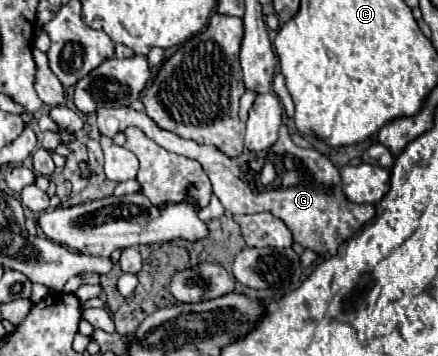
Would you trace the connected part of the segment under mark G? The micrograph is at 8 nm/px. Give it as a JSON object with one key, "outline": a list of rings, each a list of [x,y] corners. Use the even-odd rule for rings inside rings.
{"outline":[[[130,107],[98,109],[96,119],[98,119],[100,133],[106,137],[114,137],[118,131],[126,129],[128,125],[136,125],[164,149],[200,161],[202,169],[212,181],[214,195],[220,199],[226,211],[230,211],[232,215],[262,213],[262,211],[276,215],[288,225],[296,243],[300,243],[304,249],[312,249],[322,259],[334,257],[340,243],[350,239],[358,229],[362,229],[376,215],[374,205],[360,205],[348,201],[342,191],[340,171],[332,165],[332,161],[316,149],[298,147],[290,139],[286,125],[280,127],[280,137],[268,151],[260,151],[260,153],[244,151],[240,157],[230,159],[224,157],[216,147],[196,145],[194,141],[180,139],[174,133],[162,131],[160,127],[156,127],[156,123],[150,117],[146,117],[146,113],[132,111]],[[264,167],[274,169],[274,177],[270,173],[264,173]]]}

